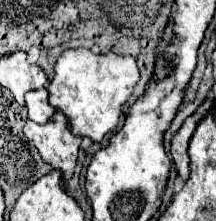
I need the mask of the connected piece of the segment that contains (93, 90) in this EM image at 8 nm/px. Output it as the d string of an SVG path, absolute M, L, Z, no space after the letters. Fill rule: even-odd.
M120 38L112 52L106 54L94 54L88 48L72 48L60 54L54 64L54 76L48 84L50 104L68 118L68 126L76 136L88 136L94 142L104 142L106 136L118 130L122 104L128 100L140 78L140 70L134 60L138 54L140 42L136 38Z

